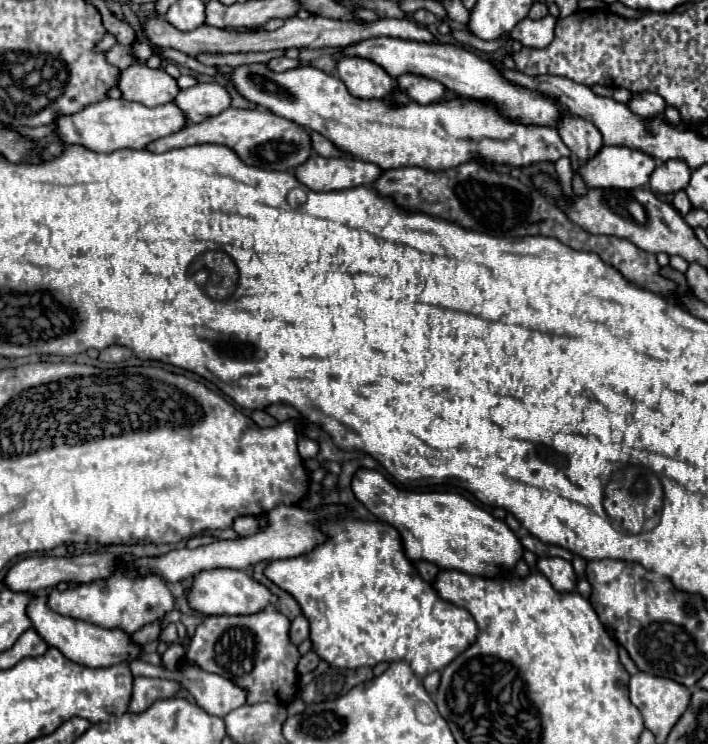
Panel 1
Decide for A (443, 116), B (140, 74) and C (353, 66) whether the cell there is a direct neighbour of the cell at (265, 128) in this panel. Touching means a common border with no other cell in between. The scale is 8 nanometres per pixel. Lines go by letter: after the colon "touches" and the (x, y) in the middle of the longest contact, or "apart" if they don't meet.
A: touches (285, 117)
B: apart
C: apart

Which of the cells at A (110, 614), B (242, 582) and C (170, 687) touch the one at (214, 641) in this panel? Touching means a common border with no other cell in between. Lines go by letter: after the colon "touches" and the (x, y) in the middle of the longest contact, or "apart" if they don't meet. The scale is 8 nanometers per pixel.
A: apart
B: touches (239, 614)
C: apart

